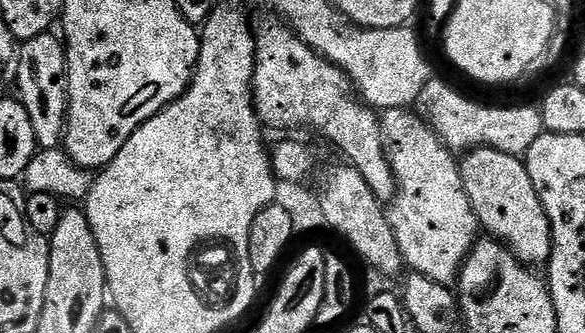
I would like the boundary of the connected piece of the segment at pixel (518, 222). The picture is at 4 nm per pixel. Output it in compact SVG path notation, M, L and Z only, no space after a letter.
M473 148L466 153L467 157L459 160L461 182L465 186L465 194L469 194L469 202L473 206L475 216L479 219L480 229L488 237L494 238L515 256L524 266L546 265L551 259L551 227L545 214L545 206L541 206L541 198L537 190L533 190L533 178L529 178L526 163L520 157L510 156L501 150L492 148Z

